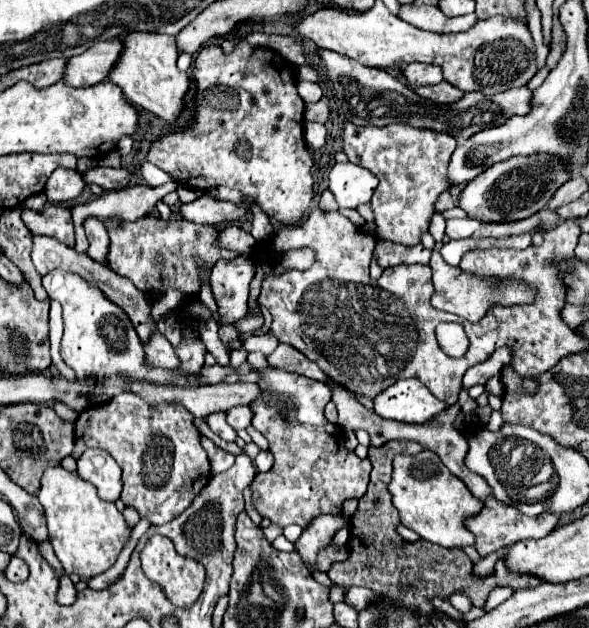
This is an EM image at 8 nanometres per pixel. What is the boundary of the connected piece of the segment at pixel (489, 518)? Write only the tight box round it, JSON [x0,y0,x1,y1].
[466,495,558,557]

